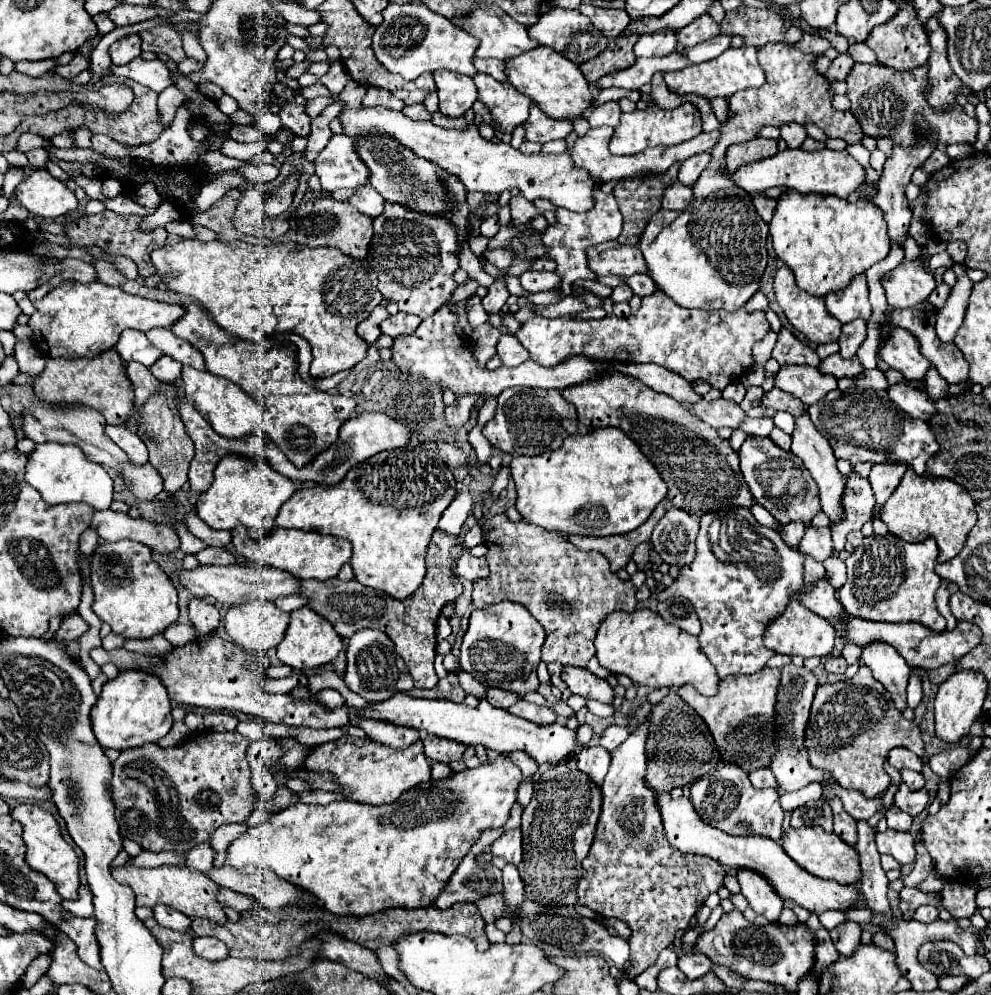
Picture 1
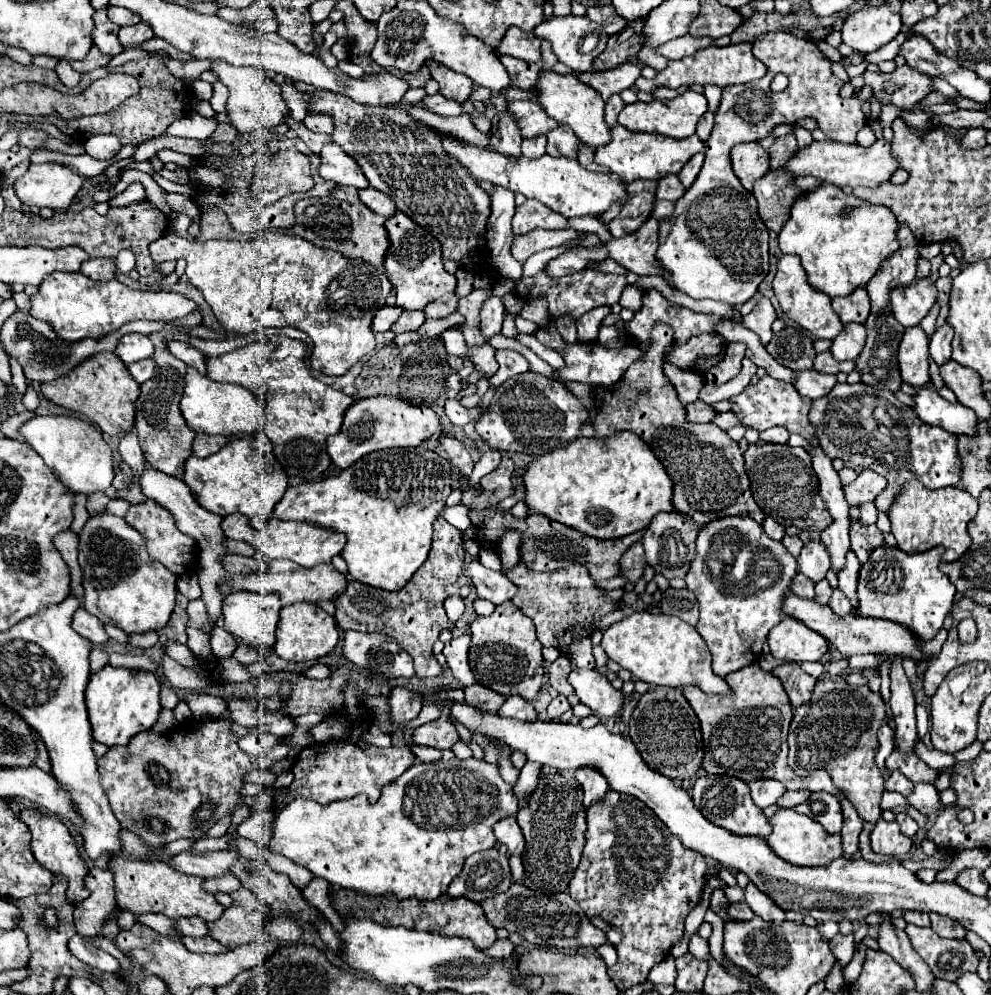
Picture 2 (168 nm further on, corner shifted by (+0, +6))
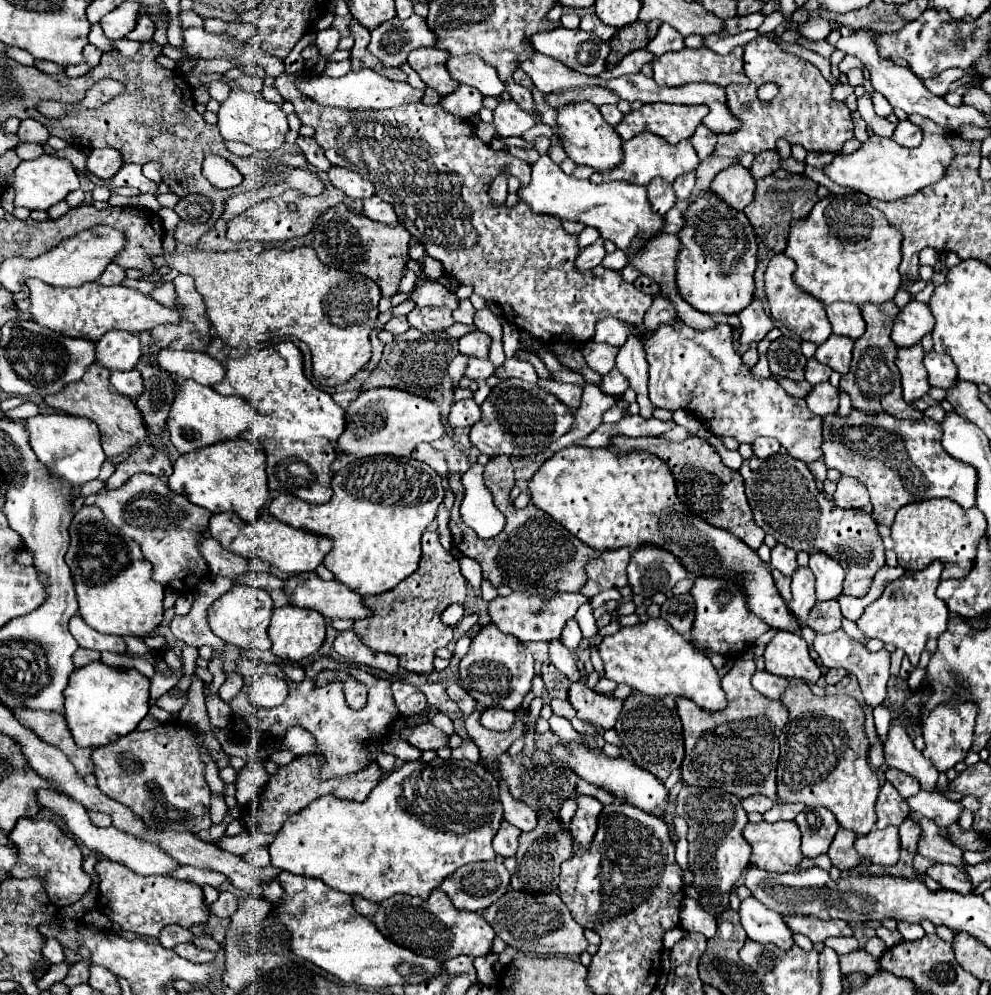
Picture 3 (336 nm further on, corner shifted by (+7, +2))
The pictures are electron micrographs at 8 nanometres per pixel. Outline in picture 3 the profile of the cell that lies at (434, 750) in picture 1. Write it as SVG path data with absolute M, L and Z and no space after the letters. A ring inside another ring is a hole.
M423 722L409 732L407 742L419 750L439 750L443 746L449 746L449 736L437 730L431 722Z

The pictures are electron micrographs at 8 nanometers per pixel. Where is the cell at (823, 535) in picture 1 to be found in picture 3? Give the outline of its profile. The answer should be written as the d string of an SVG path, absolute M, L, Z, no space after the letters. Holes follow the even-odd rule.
M799 566L791 578L793 578L793 582L791 582L793 600L787 606L799 618L799 624L805 626L807 614L809 614L811 606L815 604L815 576L811 574L811 570L807 566Z

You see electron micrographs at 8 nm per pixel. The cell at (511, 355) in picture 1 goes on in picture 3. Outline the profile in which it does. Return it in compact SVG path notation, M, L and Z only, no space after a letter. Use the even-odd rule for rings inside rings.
M507 358L499 368L495 368L495 376L499 380L521 378L521 380L531 382L531 384L537 382L537 372L535 372L533 364L527 360L519 360L519 358Z

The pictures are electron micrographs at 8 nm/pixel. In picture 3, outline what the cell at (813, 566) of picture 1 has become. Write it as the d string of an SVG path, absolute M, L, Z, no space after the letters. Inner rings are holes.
M837 600L817 602L807 618L807 626L821 634L837 630L841 626L841 610L839 610Z

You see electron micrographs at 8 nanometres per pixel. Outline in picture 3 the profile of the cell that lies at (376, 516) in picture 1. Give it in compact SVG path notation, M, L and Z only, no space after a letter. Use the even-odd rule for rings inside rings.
M371 456L359 458L341 468L331 480L333 496L325 504L309 504L293 494L281 494L269 504L269 512L293 528L303 528L333 540L333 550L327 554L323 564L335 574L339 582L351 586L355 594L371 596L383 594L395 588L401 580L413 574L421 560L421 534L437 516L437 508L443 502L443 478L425 462L415 458L399 456Z

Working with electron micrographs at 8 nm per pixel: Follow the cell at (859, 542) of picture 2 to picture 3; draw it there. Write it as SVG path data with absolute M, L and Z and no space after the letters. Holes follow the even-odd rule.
M775 454L765 460L751 456L743 460L739 474L745 480L745 494L755 524L761 526L765 534L771 534L777 542L795 552L827 552L845 570L845 594L863 596L869 592L875 572L885 564L885 548L871 514L837 508L819 494L809 468L789 454Z

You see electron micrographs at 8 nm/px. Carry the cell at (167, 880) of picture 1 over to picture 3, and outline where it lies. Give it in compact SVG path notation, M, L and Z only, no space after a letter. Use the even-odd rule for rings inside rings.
M107 858L99 860L95 870L101 878L99 910L127 932L155 938L159 936L161 928L169 924L191 928L209 920L209 906L205 904L203 890L193 882L183 882L173 876L141 876L127 866L111 862Z

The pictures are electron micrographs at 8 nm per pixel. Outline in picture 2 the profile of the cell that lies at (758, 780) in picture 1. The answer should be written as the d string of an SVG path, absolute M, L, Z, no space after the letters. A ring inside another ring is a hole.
M758 780L750 784L750 792L752 792L752 802L758 808L766 808L766 806L772 806L786 792L786 788L782 782Z

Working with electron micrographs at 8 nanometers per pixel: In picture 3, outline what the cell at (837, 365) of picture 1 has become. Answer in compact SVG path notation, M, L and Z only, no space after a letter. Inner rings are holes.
M809 358L807 366L805 366L805 380L809 384L819 384L819 382L827 382L829 376L831 376L831 368L829 366L823 366L817 358Z

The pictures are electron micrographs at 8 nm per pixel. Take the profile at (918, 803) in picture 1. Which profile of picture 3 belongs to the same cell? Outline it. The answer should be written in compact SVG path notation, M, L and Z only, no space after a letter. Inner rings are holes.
M921 790L919 794L911 796L907 800L907 804L909 804L911 810L923 814L925 818L935 820L935 824L941 826L941 828L945 828L947 824L955 822L959 818L961 810L963 810L961 804L947 800L943 794L927 792L927 790Z

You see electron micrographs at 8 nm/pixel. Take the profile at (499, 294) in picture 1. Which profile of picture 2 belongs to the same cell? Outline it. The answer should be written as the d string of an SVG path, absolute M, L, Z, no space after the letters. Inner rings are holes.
M490 296L484 302L482 314L480 314L480 332L490 340L494 334L500 334L504 320L504 306L498 296Z

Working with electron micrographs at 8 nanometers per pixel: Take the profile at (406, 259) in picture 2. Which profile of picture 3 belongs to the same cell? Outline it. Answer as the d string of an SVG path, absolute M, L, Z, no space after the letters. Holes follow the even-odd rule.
M423 272L417 274L417 282L409 300L413 300L415 306L419 308L421 306L445 306L449 310L457 308L457 298L453 296L453 292L447 286L427 278Z

